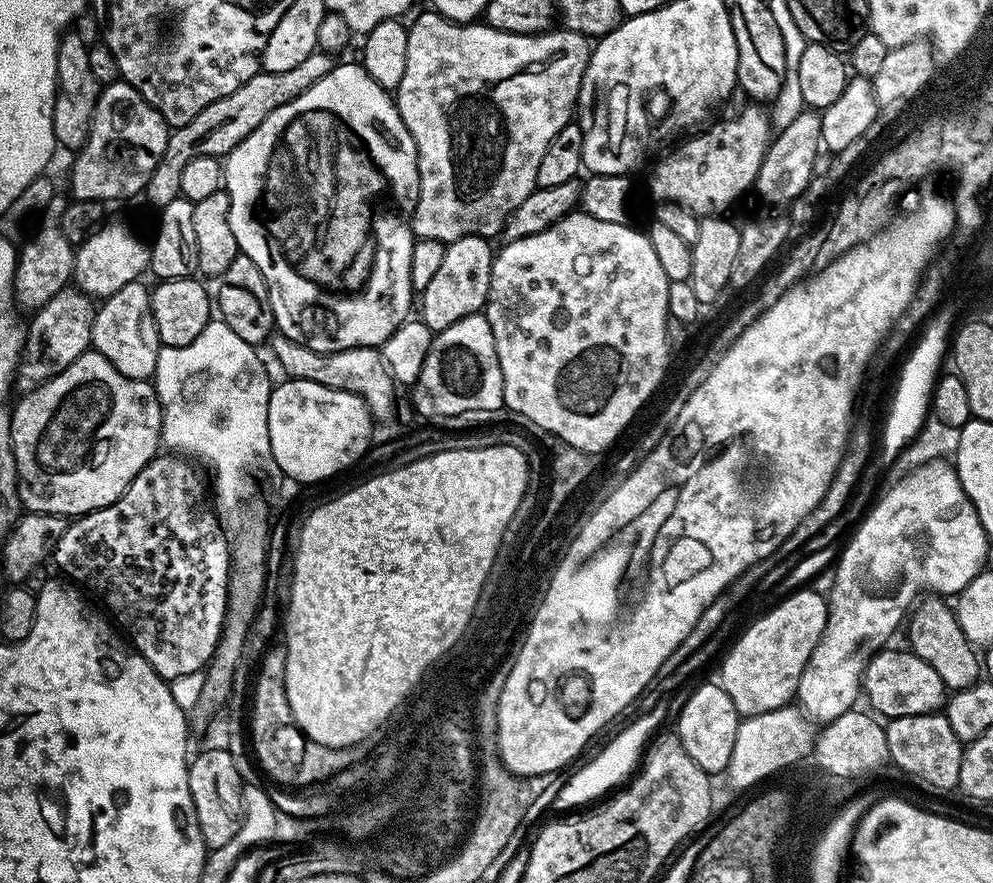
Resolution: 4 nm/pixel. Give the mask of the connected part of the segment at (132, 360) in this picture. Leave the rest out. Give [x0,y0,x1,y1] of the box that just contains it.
[91,282,162,381]

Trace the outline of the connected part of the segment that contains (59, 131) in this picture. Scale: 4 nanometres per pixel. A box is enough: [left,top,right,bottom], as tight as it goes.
[54,30,101,149]

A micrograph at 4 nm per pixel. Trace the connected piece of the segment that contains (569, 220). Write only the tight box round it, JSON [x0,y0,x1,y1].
[486,210,670,454]

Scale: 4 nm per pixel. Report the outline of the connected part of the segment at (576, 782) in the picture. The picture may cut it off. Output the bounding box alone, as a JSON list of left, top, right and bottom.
[552,703,666,814]

